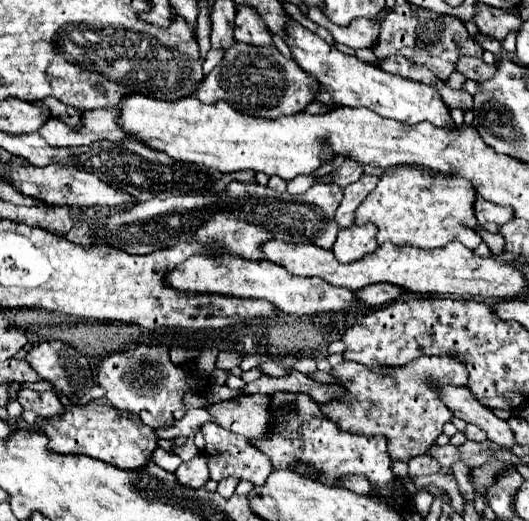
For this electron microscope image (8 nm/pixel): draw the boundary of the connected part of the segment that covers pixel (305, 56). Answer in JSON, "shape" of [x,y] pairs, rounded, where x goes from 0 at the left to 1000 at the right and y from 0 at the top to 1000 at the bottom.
{"shape":[[[543,33],[539,60],[543,60],[539,79],[550,94],[554,113],[573,132],[580,132],[580,140],[588,140],[592,148],[603,148],[607,155],[603,163],[611,163],[611,186],[603,186],[603,194],[660,202],[660,205],[694,205],[720,225],[735,225],[758,236],[815,232],[826,244],[856,244],[845,202],[837,202],[837,190],[830,186],[830,179],[822,179],[822,171],[815,171],[811,163],[728,140],[724,132],[701,121],[690,121],[667,106],[656,106],[641,98],[633,86],[614,83],[603,67],[580,60],[565,40],[550,33]]]}

